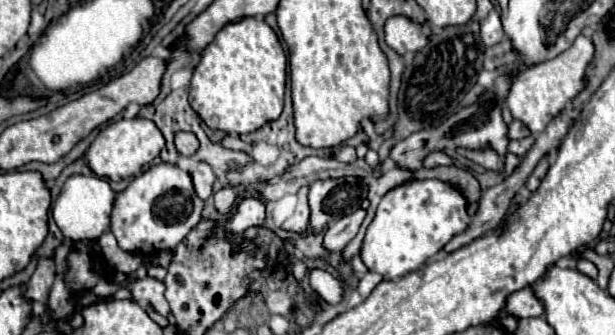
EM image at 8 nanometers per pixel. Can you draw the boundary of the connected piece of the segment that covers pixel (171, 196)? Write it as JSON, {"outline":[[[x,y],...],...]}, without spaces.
{"outline":[[[155,165],[117,193],[111,213],[111,233],[121,249],[137,255],[153,255],[153,247],[155,251],[175,249],[201,221],[201,211],[203,201],[197,197],[189,173],[177,165]]]}

